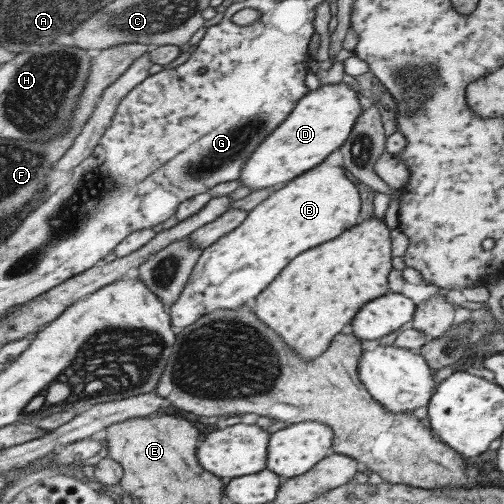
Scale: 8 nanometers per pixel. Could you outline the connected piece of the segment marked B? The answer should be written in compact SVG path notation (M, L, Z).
M325 162L279 186L279 190L251 210L241 227L203 251L182 296L170 307L172 324L184 329L206 313L219 309L235 311L252 303L297 254L338 238L341 232L355 226L359 200L357 188L347 179L343 168Z

